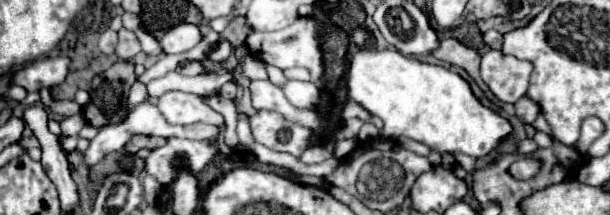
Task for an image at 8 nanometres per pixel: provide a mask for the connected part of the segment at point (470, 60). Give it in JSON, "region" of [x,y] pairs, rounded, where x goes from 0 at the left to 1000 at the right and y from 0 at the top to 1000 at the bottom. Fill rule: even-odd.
{"region":[[[723,186],[723,214],[720,214],[716,242],[710,242],[710,260],[713,260],[716,279],[726,279],[726,288],[733,288],[733,298],[743,298],[743,307],[752,307],[752,316],[766,326],[769,353],[785,391],[785,409],[802,437],[802,409],[795,400],[795,381],[792,381],[789,353],[785,353],[789,260],[785,260],[782,233],[766,223],[766,214],[756,205],[752,186]]]}

